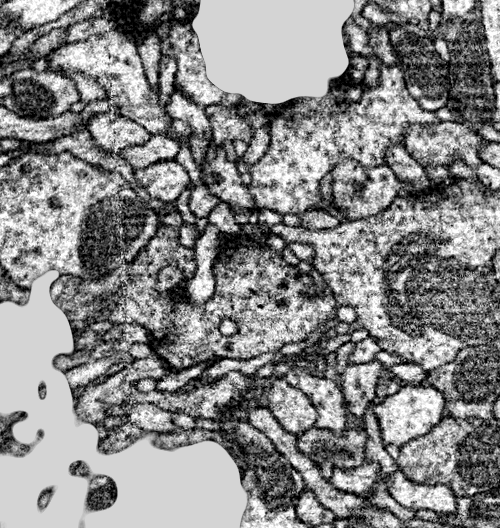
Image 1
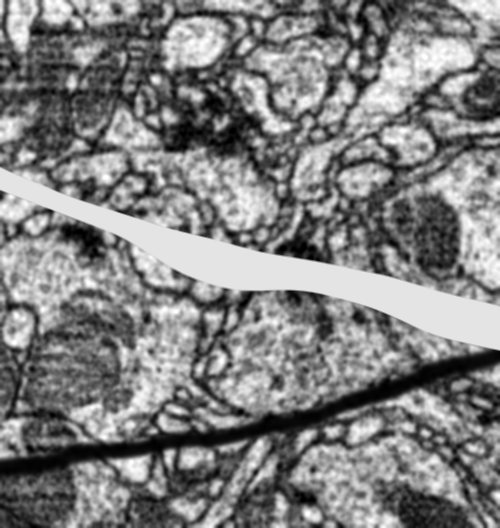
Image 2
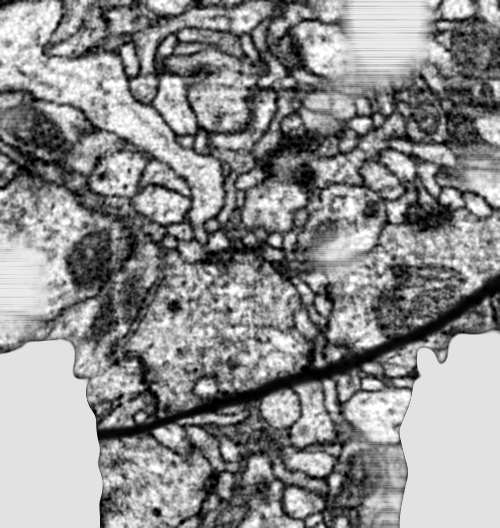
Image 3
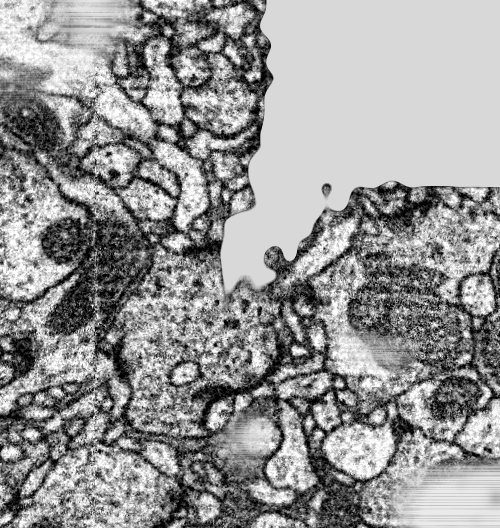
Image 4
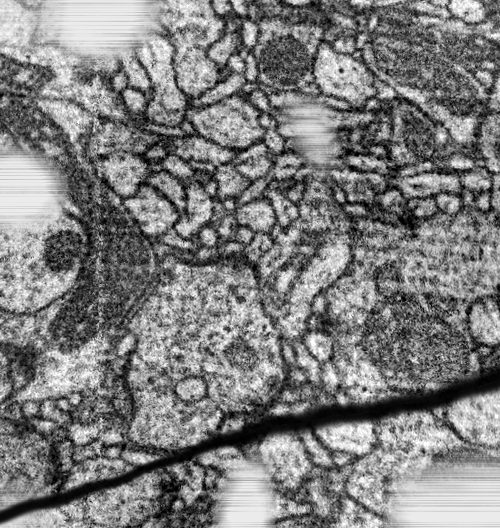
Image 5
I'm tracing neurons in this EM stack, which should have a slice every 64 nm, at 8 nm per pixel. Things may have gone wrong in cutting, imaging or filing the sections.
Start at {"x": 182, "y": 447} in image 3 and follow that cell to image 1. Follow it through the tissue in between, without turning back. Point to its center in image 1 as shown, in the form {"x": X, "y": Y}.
{"x": 150, "y": 416}

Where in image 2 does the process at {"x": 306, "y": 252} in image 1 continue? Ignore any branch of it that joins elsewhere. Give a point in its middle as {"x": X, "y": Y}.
{"x": 214, "y": 319}

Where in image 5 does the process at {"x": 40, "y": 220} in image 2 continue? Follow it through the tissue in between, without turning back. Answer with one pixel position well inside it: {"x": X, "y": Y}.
{"x": 446, "y": 202}

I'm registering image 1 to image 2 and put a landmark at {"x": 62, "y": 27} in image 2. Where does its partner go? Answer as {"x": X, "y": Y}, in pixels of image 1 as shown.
{"x": 454, "y": 8}

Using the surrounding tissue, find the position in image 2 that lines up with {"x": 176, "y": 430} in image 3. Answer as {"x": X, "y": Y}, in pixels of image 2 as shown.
{"x": 340, "y": 433}

